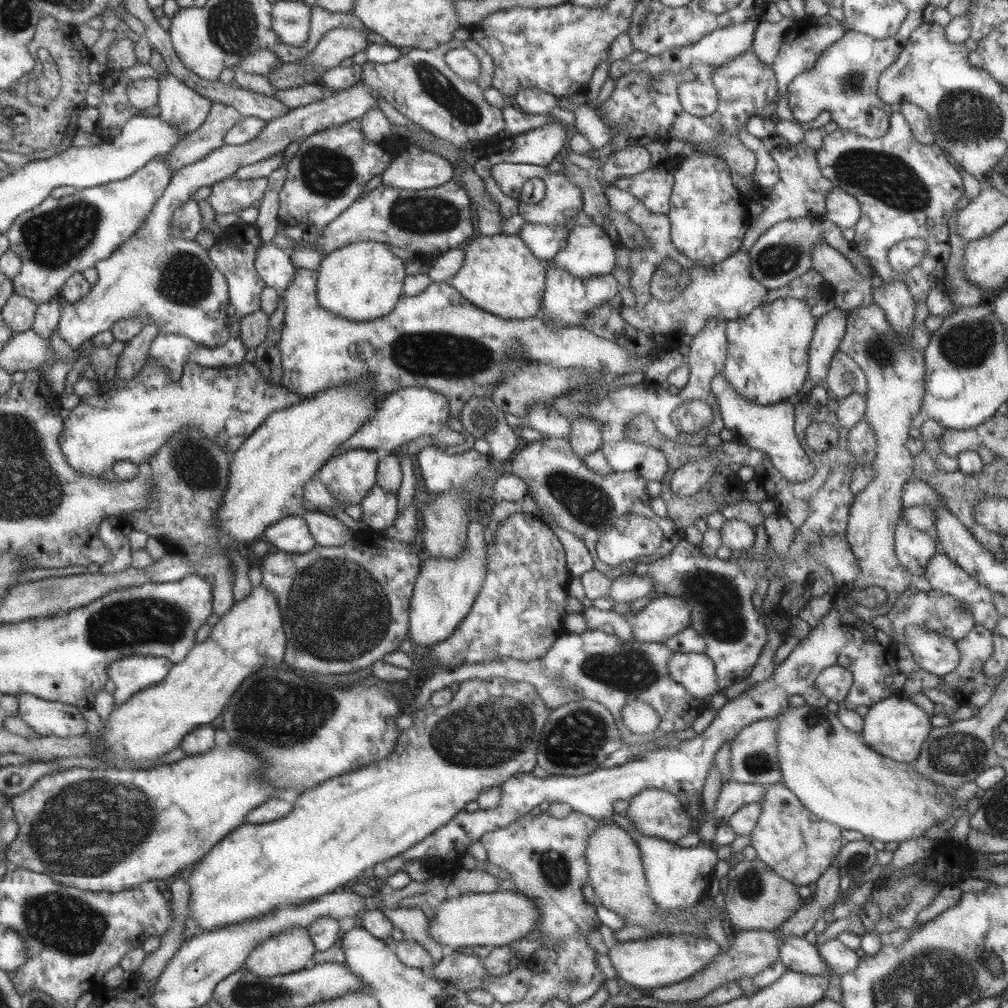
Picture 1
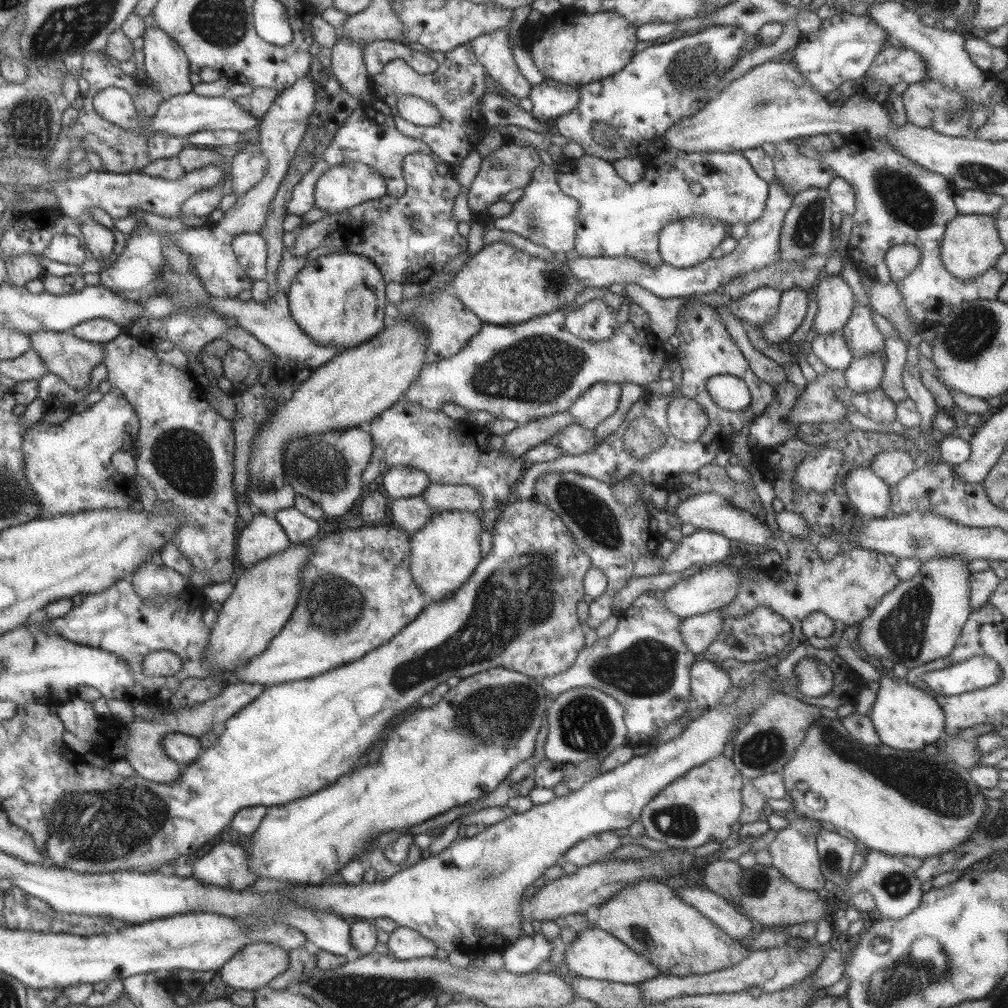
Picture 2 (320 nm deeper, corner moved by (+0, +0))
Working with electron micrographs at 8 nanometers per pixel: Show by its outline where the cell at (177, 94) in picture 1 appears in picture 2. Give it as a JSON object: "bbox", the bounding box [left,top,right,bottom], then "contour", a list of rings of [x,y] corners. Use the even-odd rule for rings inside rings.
{"bbox":[141,26,192,97],"contour":[[[157,26],[146,28],[141,38],[144,72],[151,78],[155,91],[165,97],[192,92],[183,49]]]}

